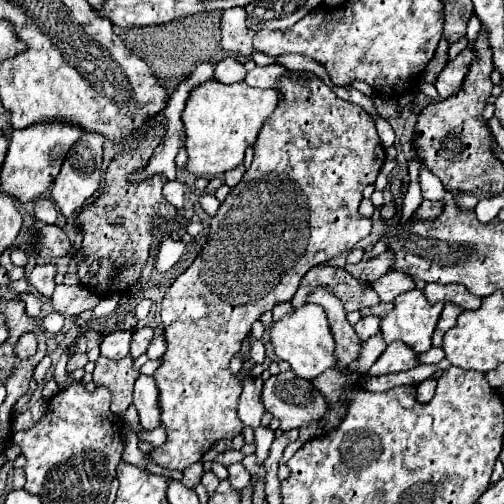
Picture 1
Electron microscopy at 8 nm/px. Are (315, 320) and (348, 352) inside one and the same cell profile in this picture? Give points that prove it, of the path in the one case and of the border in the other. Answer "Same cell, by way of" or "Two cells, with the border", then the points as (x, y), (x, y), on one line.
Two cells, with the border (307, 303), (320, 305), (327, 316), (334, 339), (336, 359), (334, 367)

